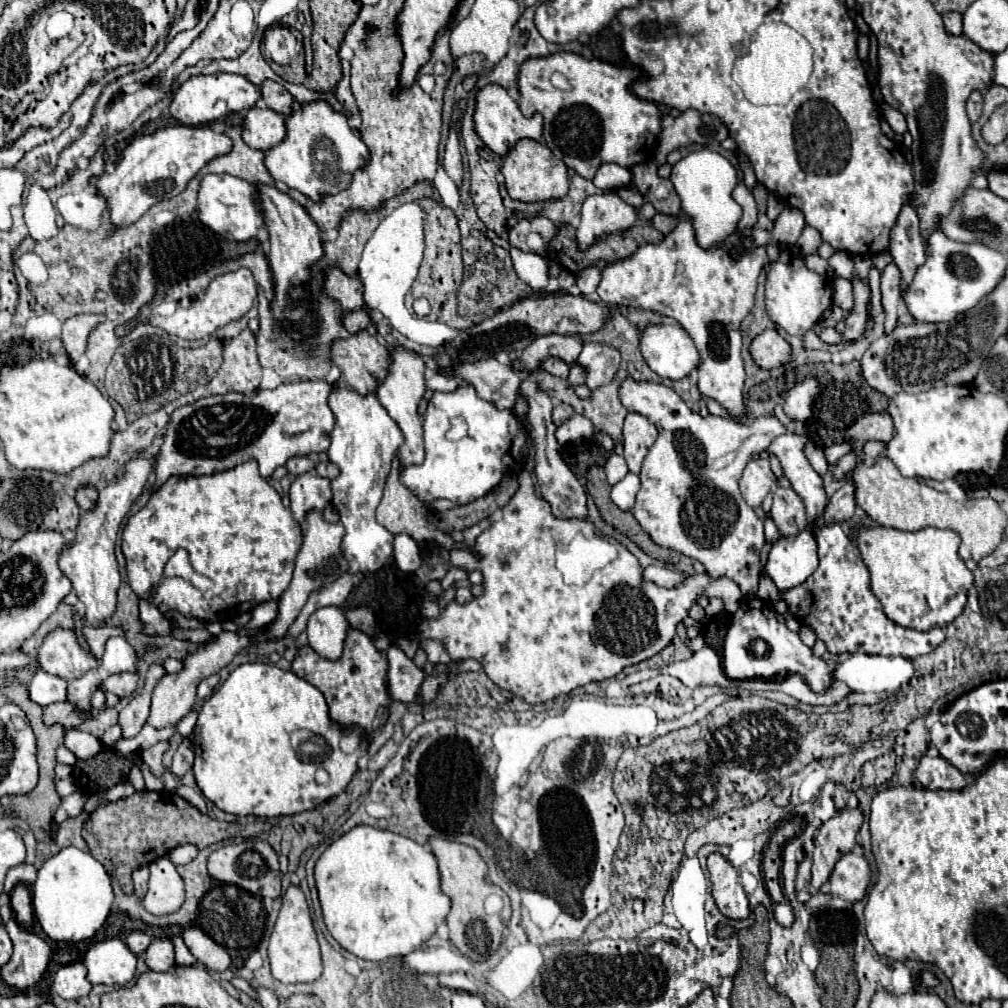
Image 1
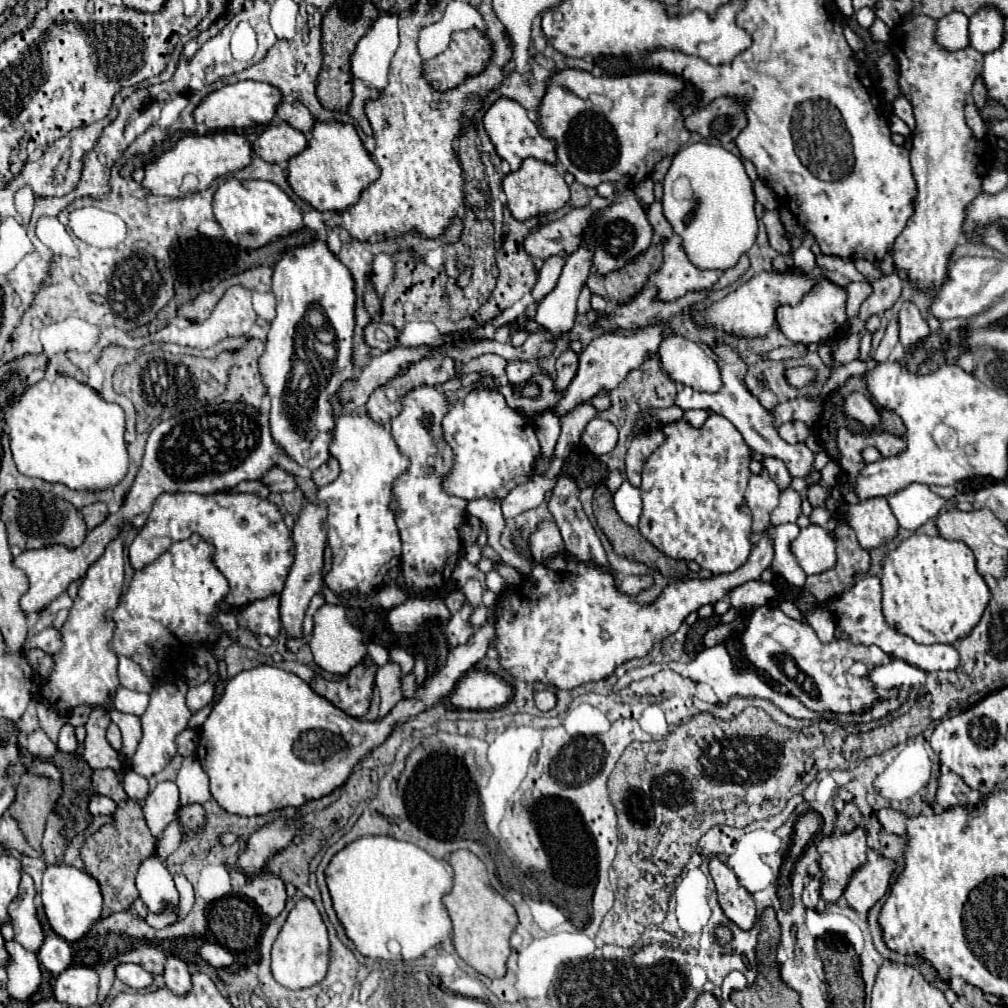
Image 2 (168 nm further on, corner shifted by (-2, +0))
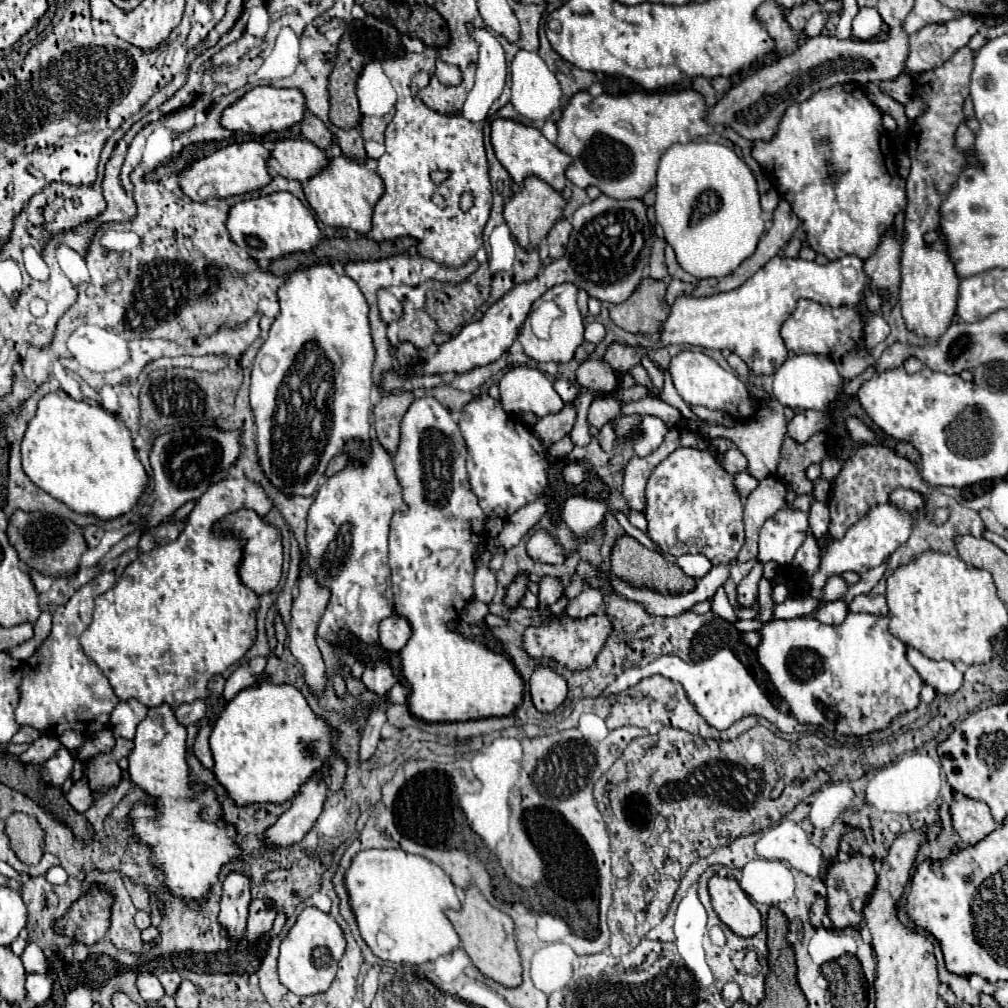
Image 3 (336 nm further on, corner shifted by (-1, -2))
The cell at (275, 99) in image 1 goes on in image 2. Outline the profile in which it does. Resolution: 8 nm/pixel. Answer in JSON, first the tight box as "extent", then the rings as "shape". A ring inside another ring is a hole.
{"extent":[277,102,315,134],"shape":[[[281,102],[279,110],[277,110],[277,116],[287,122],[289,126],[293,126],[295,130],[303,132],[303,134],[309,134],[315,126],[315,118],[311,116],[311,112],[301,104],[301,102]]]}

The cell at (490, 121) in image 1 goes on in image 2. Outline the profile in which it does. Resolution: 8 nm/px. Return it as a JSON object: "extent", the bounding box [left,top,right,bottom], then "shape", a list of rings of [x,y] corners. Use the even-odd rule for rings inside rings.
{"extent":[483,98,557,170],"shape":[[[499,98],[483,116],[483,126],[497,150],[497,154],[509,162],[511,170],[519,170],[521,162],[525,158],[537,158],[541,162],[547,164],[555,164],[557,162],[557,154],[555,154],[555,142],[547,140],[541,136],[539,128],[535,122],[529,120],[527,110],[523,106],[519,106],[517,102],[507,102],[507,98]]]}

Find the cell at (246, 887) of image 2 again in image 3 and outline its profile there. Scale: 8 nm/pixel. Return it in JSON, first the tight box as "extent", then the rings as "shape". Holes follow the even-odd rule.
{"extent":[246,898,278,942],"shape":[[[270,898],[252,900],[250,902],[250,914],[248,914],[246,940],[254,942],[258,936],[268,934],[272,930],[276,914],[278,914],[278,910],[274,908],[274,900],[270,900]]]}

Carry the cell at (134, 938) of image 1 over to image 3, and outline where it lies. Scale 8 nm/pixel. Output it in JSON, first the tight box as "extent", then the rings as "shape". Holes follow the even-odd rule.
{"extent":[160,972,180,996],"shape":[[[160,972],[160,982],[162,982],[162,986],[164,986],[164,990],[166,990],[166,994],[168,996],[174,996],[174,992],[178,990],[178,986],[180,986],[180,974],[178,972]]]}

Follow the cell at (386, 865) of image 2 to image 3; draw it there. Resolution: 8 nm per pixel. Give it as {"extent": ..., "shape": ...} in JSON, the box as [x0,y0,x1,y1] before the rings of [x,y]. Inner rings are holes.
{"extent":[344,848,460,964],"shape":[[[388,848],[388,850],[362,850],[358,852],[344,876],[344,886],[348,892],[350,908],[354,912],[354,918],[358,922],[360,936],[368,944],[374,956],[396,962],[396,964],[422,964],[428,960],[436,960],[438,956],[450,954],[460,946],[460,938],[454,932],[450,920],[446,918],[446,908],[460,908],[460,900],[456,898],[454,884],[450,876],[432,860],[404,852],[400,848]]]}

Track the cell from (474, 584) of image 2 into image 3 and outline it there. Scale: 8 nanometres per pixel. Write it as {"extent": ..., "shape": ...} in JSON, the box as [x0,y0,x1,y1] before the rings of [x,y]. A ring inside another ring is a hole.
{"extent":[474,568,496,602],"shape":[[[478,568],[474,574],[474,600],[492,602],[496,590],[496,574],[490,568]]]}

